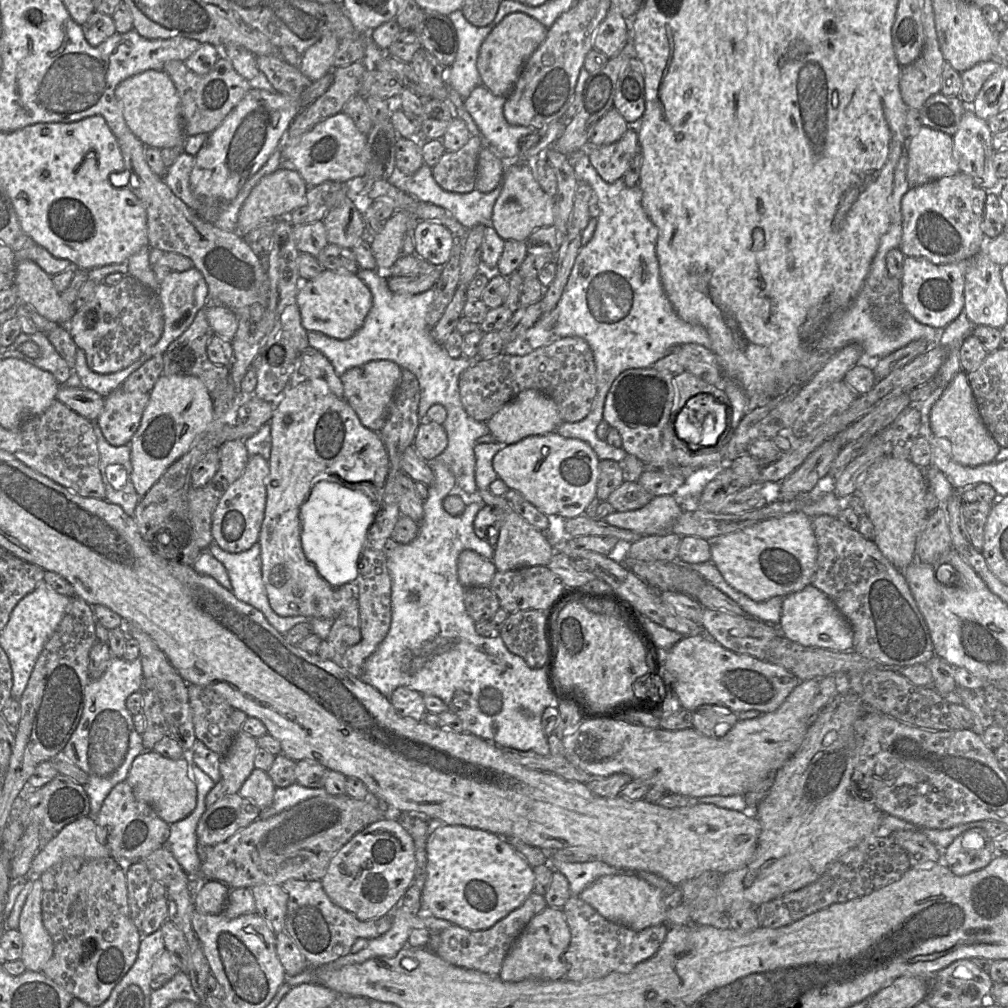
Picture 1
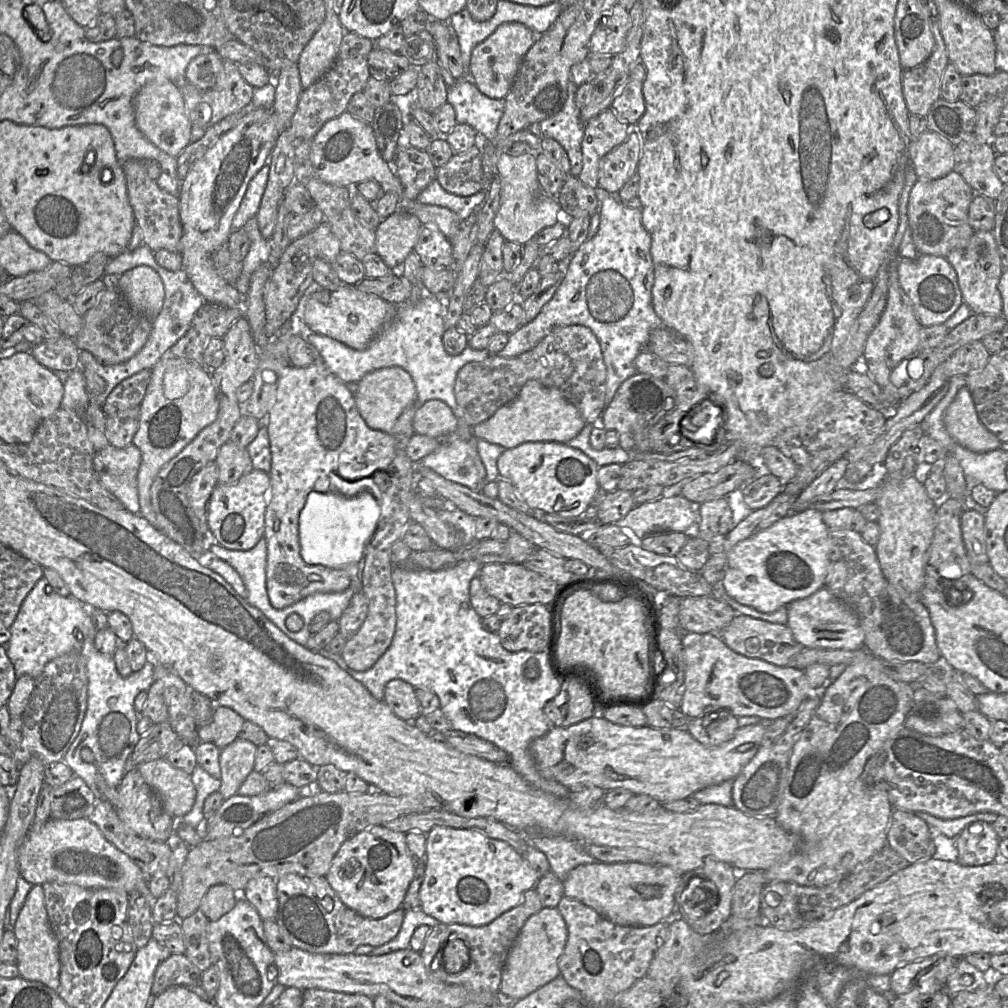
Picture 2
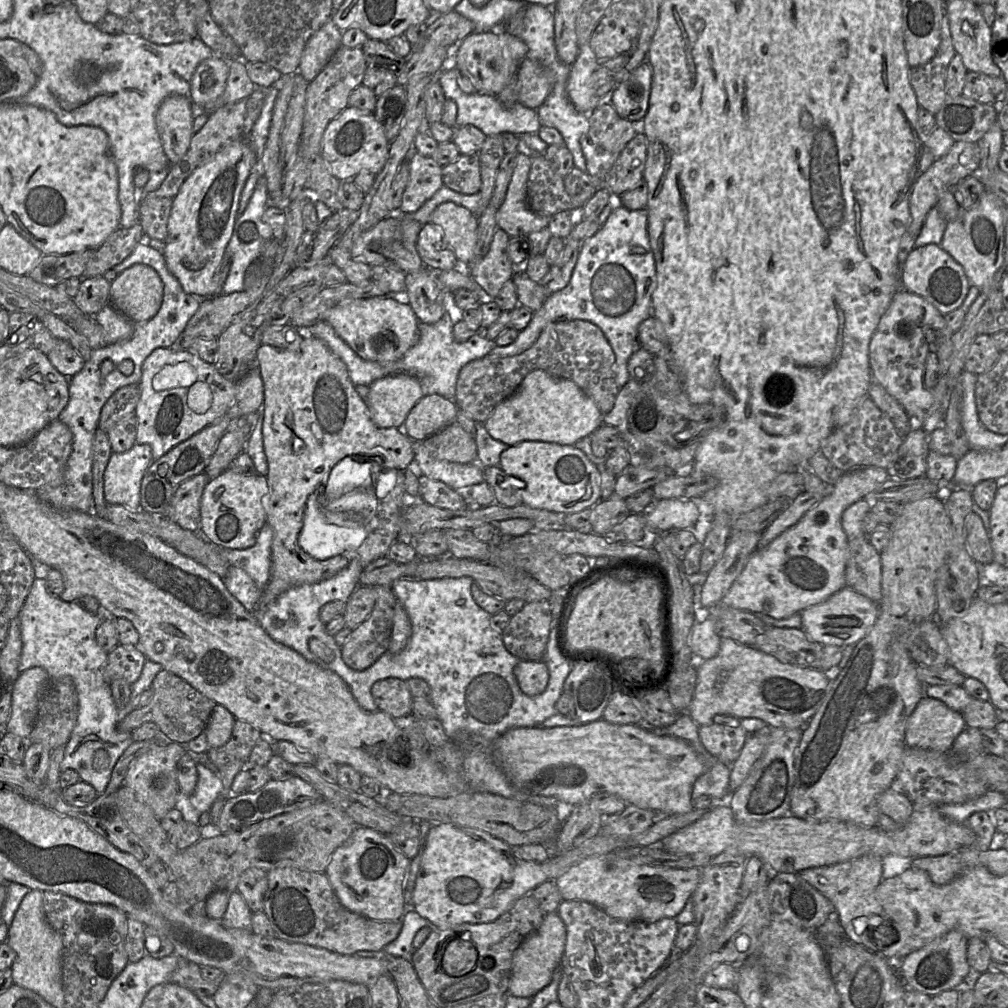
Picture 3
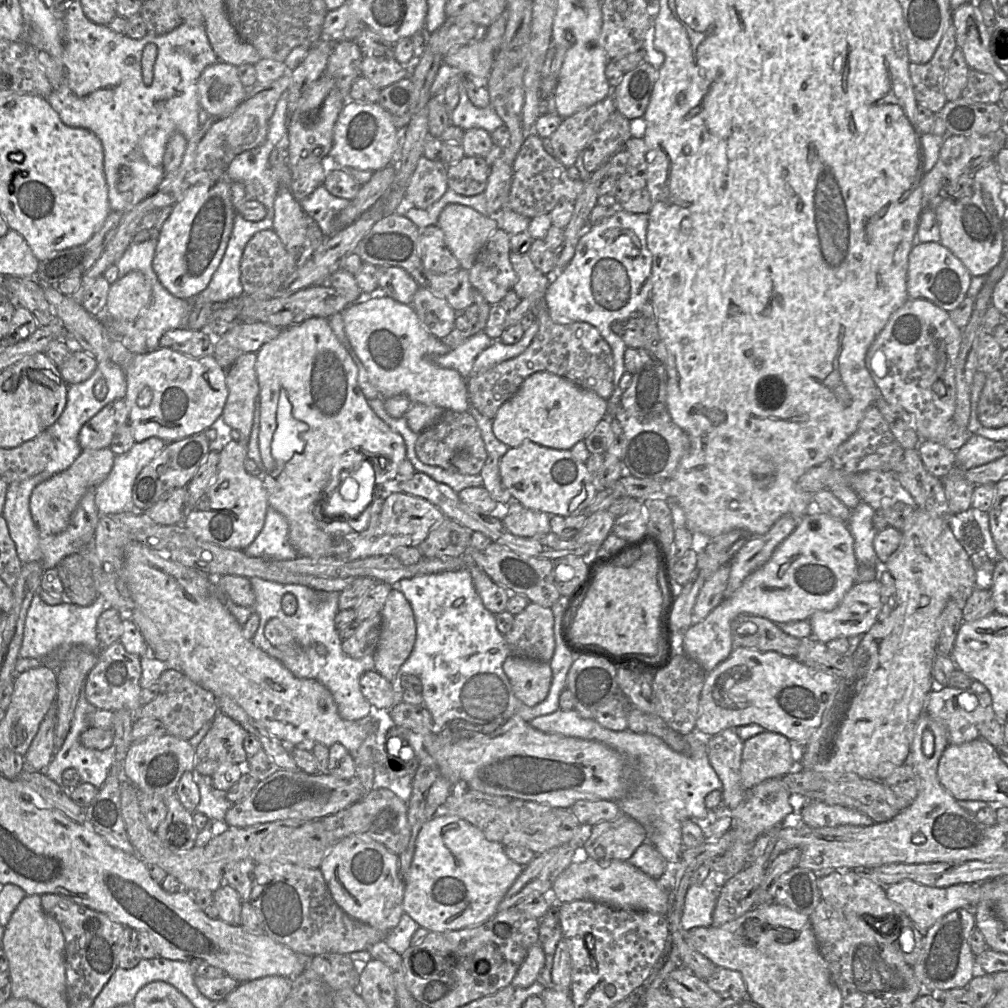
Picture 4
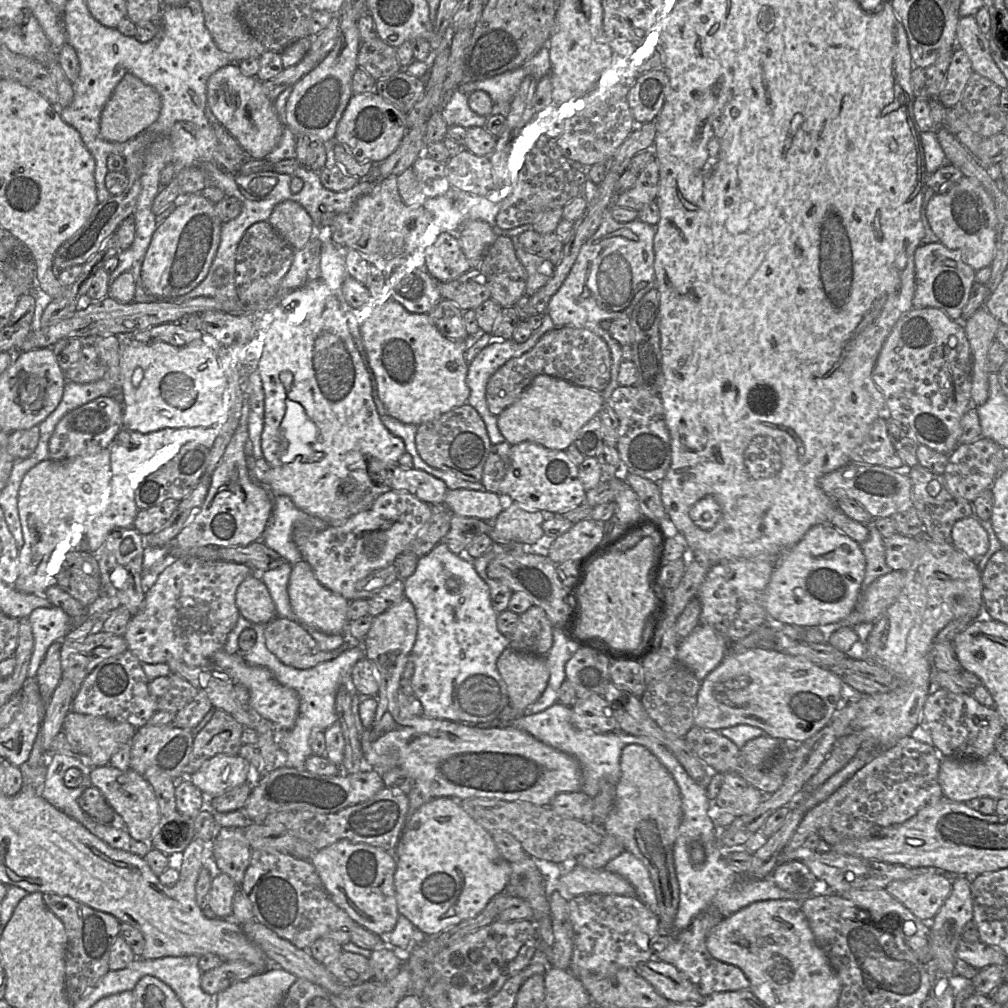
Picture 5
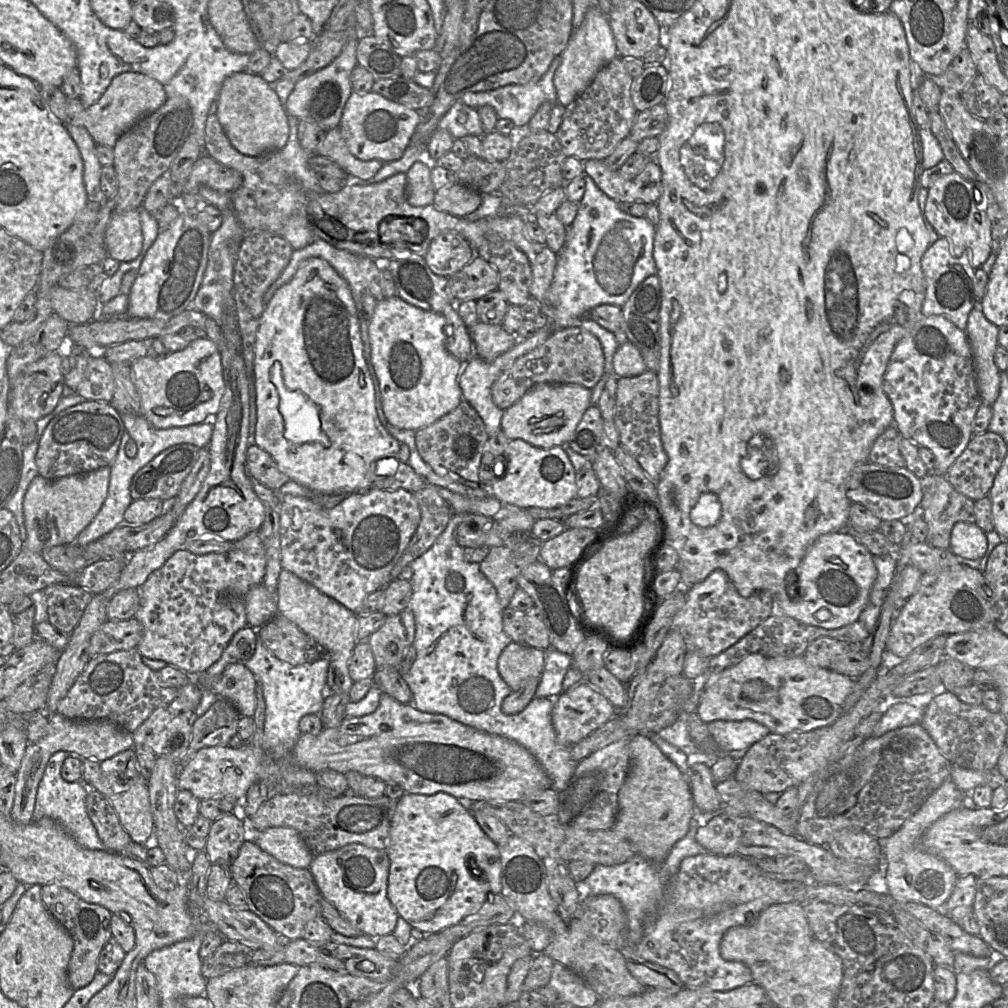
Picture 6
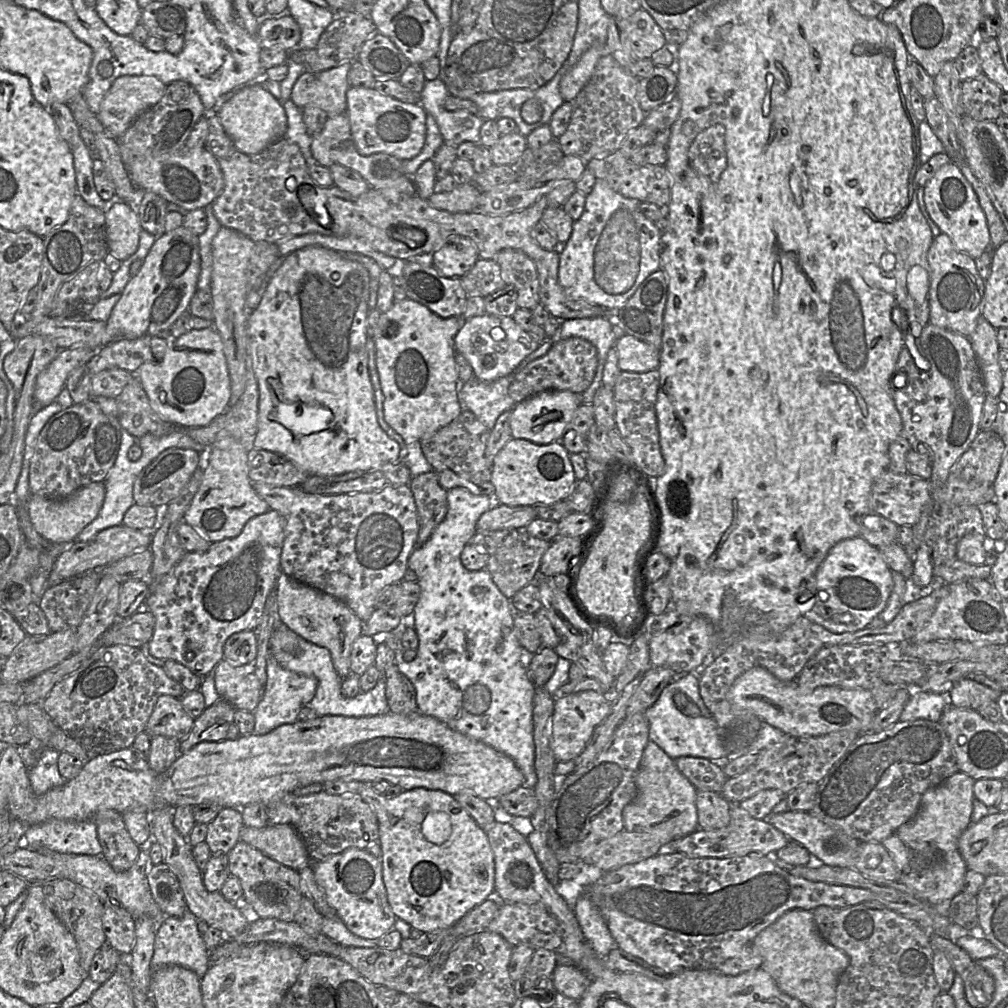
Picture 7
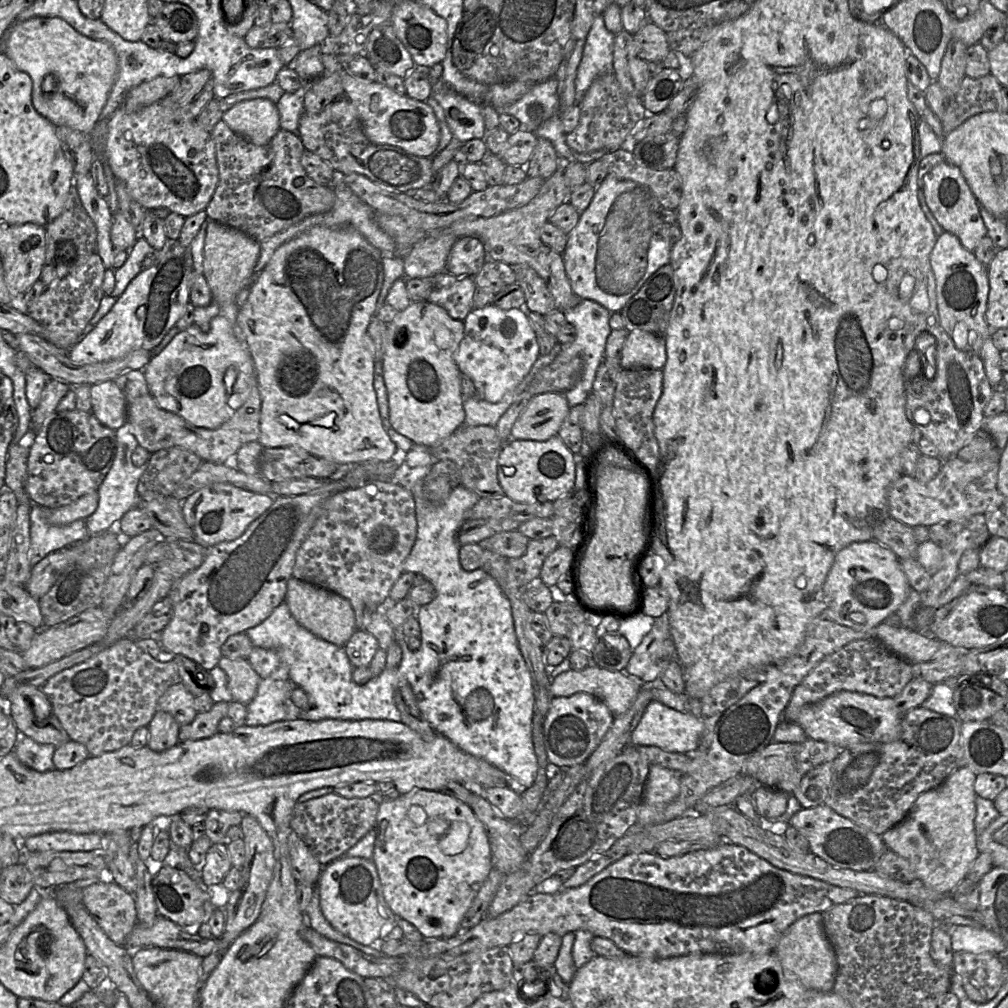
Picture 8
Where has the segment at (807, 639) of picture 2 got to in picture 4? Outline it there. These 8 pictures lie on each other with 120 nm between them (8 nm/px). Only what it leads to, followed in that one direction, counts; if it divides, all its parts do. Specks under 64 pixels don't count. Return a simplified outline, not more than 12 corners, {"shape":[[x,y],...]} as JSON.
{"shape":[[879,580],[855,583],[808,619],[826,644],[864,635],[881,609]]}

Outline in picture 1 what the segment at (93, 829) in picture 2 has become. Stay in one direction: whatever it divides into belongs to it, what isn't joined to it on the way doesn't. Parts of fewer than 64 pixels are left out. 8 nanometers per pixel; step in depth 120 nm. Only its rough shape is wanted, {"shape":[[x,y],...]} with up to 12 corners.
{"shape":[[97,823],[67,824],[41,848],[25,877],[38,879],[68,857],[110,857]]}

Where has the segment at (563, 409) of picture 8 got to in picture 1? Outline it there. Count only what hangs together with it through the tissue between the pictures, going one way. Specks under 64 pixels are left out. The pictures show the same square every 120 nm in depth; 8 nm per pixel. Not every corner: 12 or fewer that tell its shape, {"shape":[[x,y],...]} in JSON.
{"shape":[[525,390],[485,424],[510,445],[551,433],[562,422],[556,404]]}

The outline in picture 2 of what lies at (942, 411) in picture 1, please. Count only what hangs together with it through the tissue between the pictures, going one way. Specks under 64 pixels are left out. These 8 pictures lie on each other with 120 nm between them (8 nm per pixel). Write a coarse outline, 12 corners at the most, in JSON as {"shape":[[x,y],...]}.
{"shape":[[967,386],[944,415],[953,440],[976,453],[1001,447]]}

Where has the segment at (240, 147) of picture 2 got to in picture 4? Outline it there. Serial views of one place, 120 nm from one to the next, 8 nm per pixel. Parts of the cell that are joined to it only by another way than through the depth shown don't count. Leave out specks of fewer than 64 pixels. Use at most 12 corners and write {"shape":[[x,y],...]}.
{"shape":[[231,181],[189,188],[152,268],[174,296],[210,283],[236,215]]}

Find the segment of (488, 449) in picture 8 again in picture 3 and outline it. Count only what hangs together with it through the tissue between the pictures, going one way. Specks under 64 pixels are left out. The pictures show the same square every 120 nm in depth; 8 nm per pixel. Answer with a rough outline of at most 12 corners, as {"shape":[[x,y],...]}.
{"shape":[[454,421],[422,441],[438,460],[476,463],[473,435]]}

